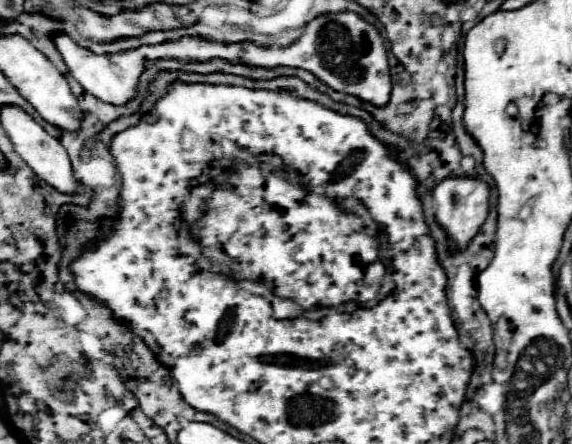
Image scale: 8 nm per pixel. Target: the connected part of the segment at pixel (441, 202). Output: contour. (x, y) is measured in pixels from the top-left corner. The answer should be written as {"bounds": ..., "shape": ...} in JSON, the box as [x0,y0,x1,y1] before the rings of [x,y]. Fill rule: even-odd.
{"bounds":[434,176,490,246],"shape":[[[474,176],[460,178],[444,178],[434,188],[434,204],[436,204],[436,220],[446,228],[454,246],[468,244],[484,224],[490,208],[490,186]]]}

